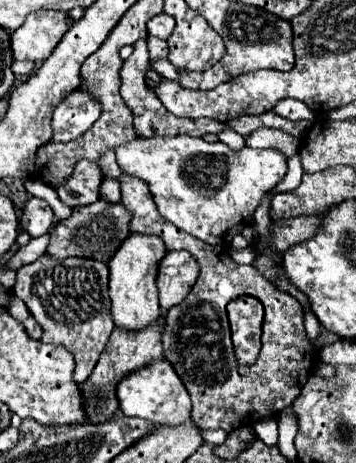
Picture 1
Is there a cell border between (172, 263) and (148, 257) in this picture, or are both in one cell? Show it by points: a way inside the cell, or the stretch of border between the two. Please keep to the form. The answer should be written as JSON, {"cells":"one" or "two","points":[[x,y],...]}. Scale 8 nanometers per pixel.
{"cells":"two","points":[[163,314],[163,311],[159,306],[156,279],[158,278],[159,264],[162,262],[162,259],[168,253]]}

